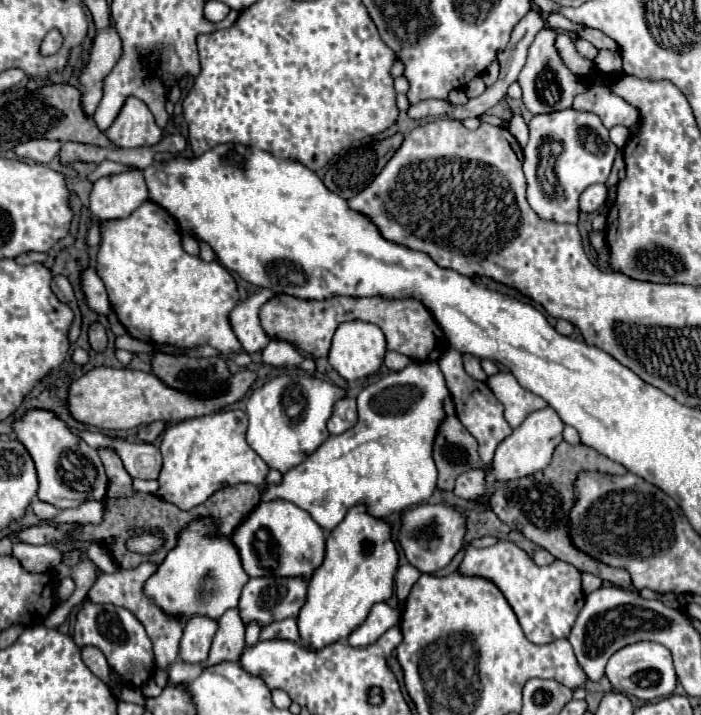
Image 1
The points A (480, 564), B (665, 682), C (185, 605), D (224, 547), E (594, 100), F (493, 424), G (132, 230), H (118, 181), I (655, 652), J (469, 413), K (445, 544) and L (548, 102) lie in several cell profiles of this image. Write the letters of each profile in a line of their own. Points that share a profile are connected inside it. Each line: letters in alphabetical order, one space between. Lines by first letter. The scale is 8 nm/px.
A
B I
C D
E
F J
G
H
K
L

